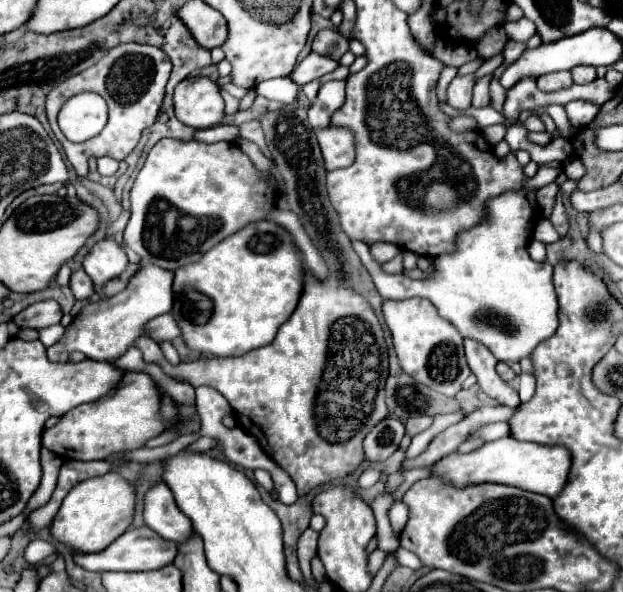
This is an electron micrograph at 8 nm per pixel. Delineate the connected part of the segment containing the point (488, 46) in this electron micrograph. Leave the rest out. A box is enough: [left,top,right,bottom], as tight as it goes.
[476,26,508,58]

